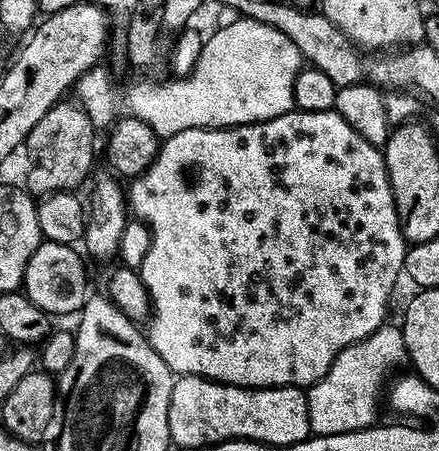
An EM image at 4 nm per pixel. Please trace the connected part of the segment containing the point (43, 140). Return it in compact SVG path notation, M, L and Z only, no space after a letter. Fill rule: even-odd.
M66 103L54 104L52 110L48 110L48 114L44 114L36 126L32 126L32 134L28 134L24 145L24 153L30 159L24 184L38 198L51 192L74 192L82 183L85 185L91 179L96 129L81 104Z

